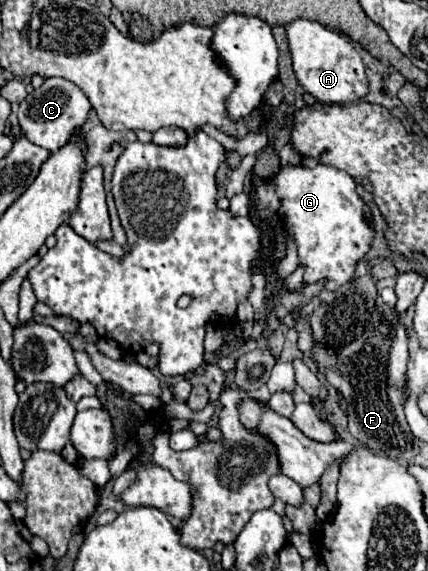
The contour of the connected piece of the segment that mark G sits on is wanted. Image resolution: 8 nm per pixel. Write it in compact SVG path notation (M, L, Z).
M317 164L315 168L287 166L269 182L255 188L255 216L269 222L275 214L283 220L283 228L295 236L299 262L307 266L305 284L327 280L327 288L335 290L351 280L355 264L367 254L373 230L369 226L369 208L357 194L355 180L339 168Z

